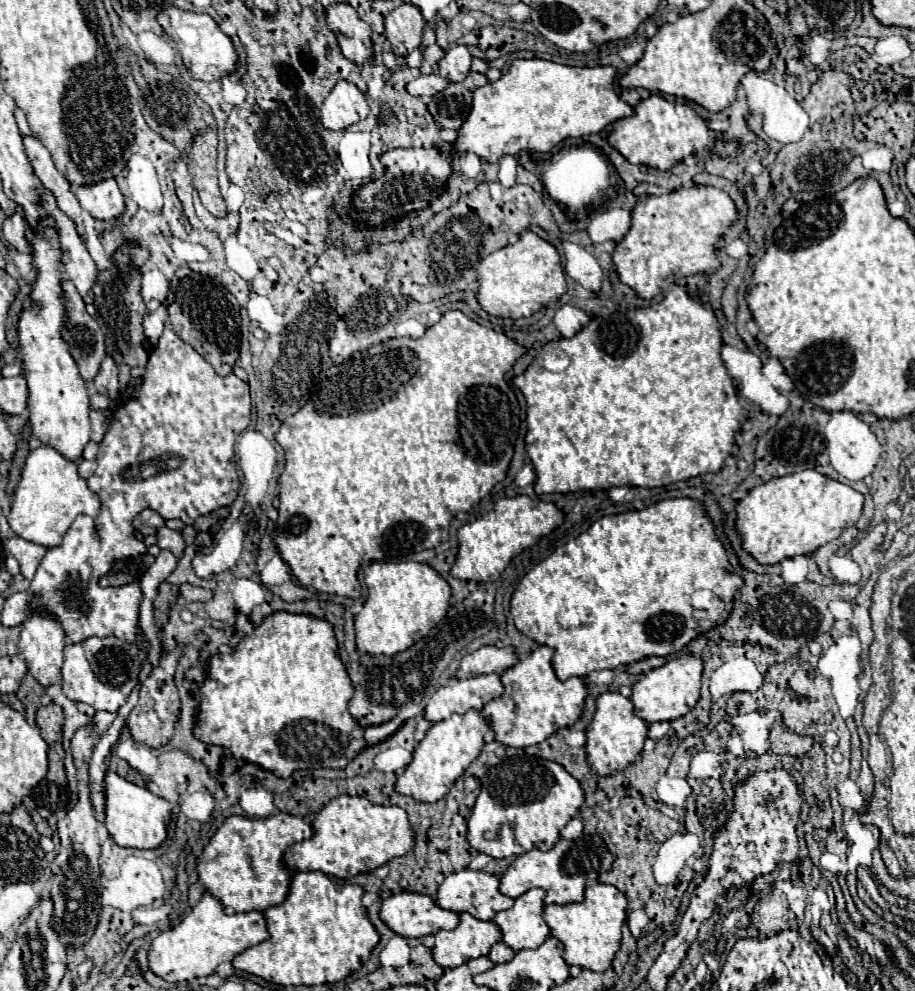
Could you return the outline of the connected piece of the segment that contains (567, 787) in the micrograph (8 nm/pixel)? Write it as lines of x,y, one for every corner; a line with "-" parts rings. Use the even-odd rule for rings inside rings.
537,756
531,758
505,758
501,764
489,768
485,778
481,780
481,794
477,796
477,802
473,806
471,818
469,818
469,844
485,852
493,858
507,858
507,856
521,856
533,848
549,850
559,840
559,832
563,826
577,816
581,804
585,802
581,784
557,762
543,760

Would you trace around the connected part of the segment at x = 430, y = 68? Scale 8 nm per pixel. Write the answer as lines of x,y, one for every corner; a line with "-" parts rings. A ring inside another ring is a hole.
437,44
427,46
425,52
423,52
421,72
423,72
423,74
435,74
435,72
437,72
437,64
439,64
439,60
443,58
443,54
445,54
445,50
439,48

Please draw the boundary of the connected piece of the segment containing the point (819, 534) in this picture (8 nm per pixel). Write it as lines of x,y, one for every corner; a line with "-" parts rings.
803,470
789,476
779,476
777,480
769,480
757,488
753,488
743,500
737,504
737,530
743,538
743,548
761,564
779,564
785,558
797,554
811,554
819,546
835,540
841,532
853,526
861,518
863,510
863,494
853,490
847,484
841,484
829,476
819,474
817,470

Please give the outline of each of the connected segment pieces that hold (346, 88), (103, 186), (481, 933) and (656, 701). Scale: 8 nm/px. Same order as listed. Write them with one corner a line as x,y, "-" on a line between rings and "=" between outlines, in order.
339,80
321,108
321,122
329,130
343,130
367,118
369,106
365,94
349,80
=
113,178
93,186
73,186
73,194
77,196
81,208
97,220
119,218
125,210
123,194
=
463,912
455,930
439,930
435,934
433,958
443,968
455,968
471,958
485,956
493,944
501,942
501,930
497,924
477,920
=
679,656
665,662
659,668
653,668
649,674
643,674
637,684
633,686
633,706
635,714
641,716
645,722
661,722
661,720
675,720
685,716
699,700
701,690
701,674
703,674
703,660
697,656

